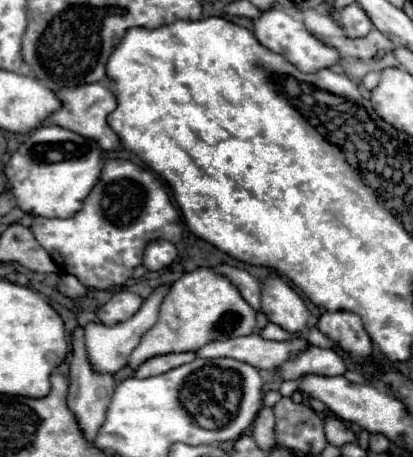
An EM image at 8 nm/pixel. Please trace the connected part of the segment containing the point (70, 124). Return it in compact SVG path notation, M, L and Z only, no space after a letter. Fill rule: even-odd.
M91 83L81 87L63 87L61 91L57 91L57 97L61 99L63 107L51 117L51 123L69 129L73 133L81 133L81 137L89 137L91 141L97 141L97 145L101 145L103 151L121 149L121 139L117 137L117 133L113 133L113 129L107 123L109 113L117 109L117 97L109 85Z

